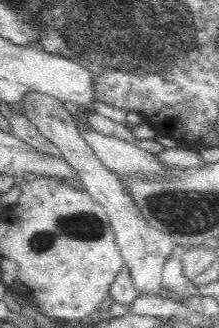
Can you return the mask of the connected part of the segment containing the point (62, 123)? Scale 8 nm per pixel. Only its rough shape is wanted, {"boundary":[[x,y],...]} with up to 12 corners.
{"boundary":[[43,93],[25,117],[61,152],[107,212],[134,288],[163,289],[177,247],[152,227],[123,180],[81,137],[64,103]]}

